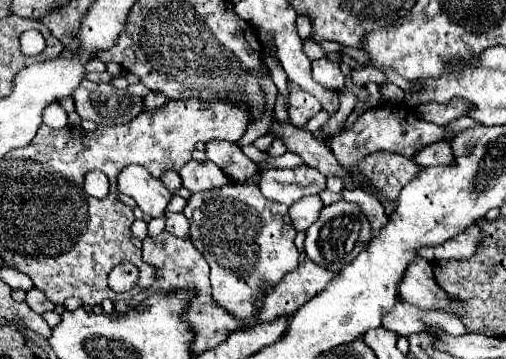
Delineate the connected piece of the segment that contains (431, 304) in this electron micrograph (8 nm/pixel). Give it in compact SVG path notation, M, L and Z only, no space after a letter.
M421 257L407 269L399 285L399 295L405 303L423 311L445 311L457 319L463 319L465 315L465 303L451 299L445 291L441 291L441 287L437 287L429 261Z

